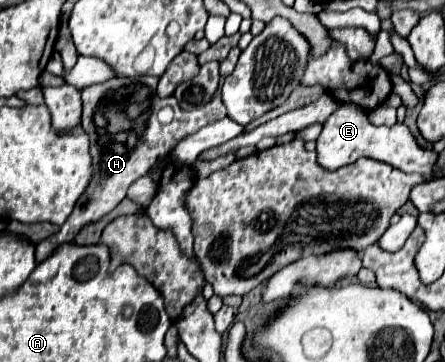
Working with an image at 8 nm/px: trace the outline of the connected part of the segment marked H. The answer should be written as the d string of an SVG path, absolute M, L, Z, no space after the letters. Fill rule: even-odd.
M153 75L115 77L105 83L85 87L81 91L83 95L83 121L81 123L91 141L93 177L91 177L87 191L79 197L75 211L67 217L67 221L59 227L59 231L47 237L45 241L37 243L37 263L47 259L57 245L71 243L83 225L97 221L105 213L115 209L115 205L121 199L125 199L127 187L135 179L143 177L159 157L171 155L171 151L177 147L181 139L197 133L201 127L213 121L219 121L227 115L219 93L205 105L205 111L185 113L179 109L179 103L175 97L161 99L159 95L155 95L157 81L159 79L155 79ZM165 107L173 109L171 119L161 117L161 111ZM111 123L127 123L127 129L113 129Z

